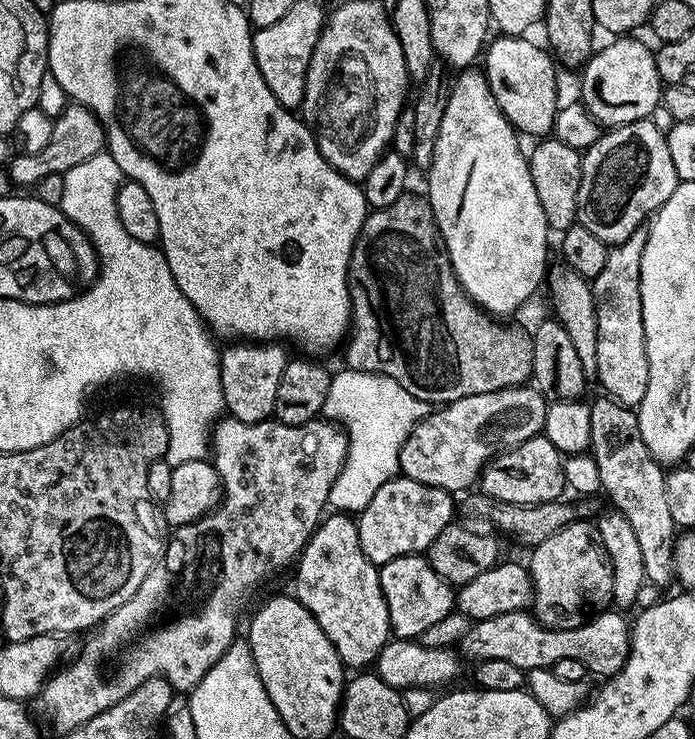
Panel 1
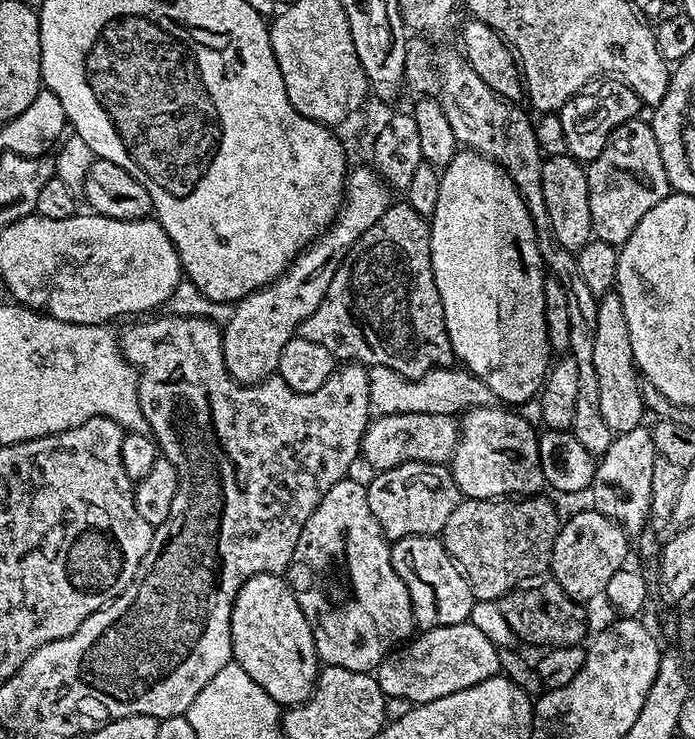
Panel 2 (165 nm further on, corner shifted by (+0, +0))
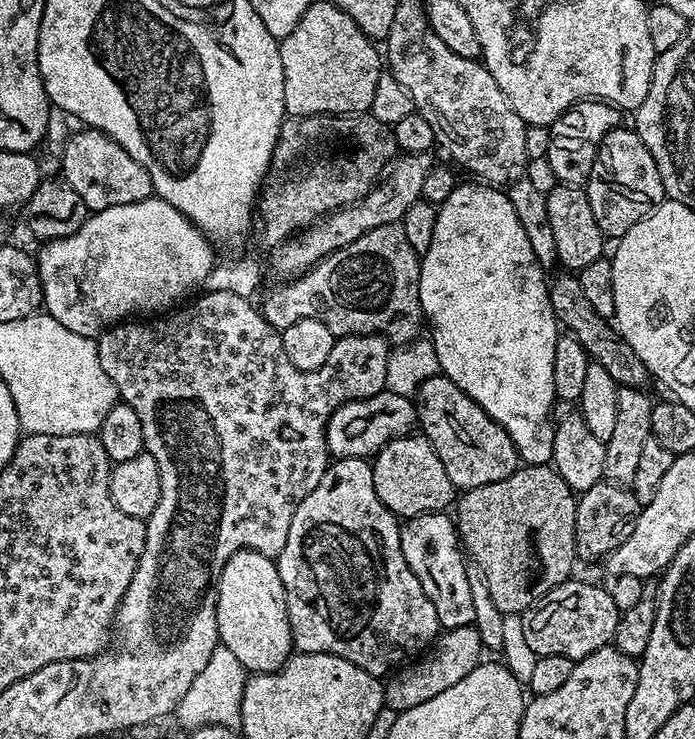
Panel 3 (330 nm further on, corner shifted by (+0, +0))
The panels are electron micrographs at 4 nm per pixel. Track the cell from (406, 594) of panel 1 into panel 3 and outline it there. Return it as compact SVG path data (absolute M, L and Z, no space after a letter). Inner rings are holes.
M447 511L407 517L400 526L400 541L402 558L406 558L406 566L414 570L414 578L422 582L426 598L434 602L441 629L467 628L475 625L474 598L470 594L468 577L469 565L462 551L455 519Z

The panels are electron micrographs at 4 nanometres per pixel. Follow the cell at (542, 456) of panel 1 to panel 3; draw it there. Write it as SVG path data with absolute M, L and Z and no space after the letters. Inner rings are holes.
M437 374L426 378L415 394L414 403L416 406L416 422L419 431L428 439L430 446L434 446L434 454L438 454L438 458L442 458L442 466L446 466L446 474L450 474L450 482L452 483L453 489L467 490L477 488L478 486L486 486L490 482L502 482L502 478L510 478L510 474L514 474L516 469L521 467L522 461L518 450L514 446L514 442L510 438L510 434L506 434L506 430L502 426L498 426L498 422L494 422L494 418L490 418L490 414L486 414L486 410L482 410L482 406L478 406L478 402L474 402L474 398L467 396L449 376Z

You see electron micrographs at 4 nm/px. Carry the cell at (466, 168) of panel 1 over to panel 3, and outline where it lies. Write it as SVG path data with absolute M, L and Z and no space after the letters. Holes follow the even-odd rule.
M483 182L471 183L457 183L454 194L450 194L450 198L446 198L446 202L442 202L437 207L434 242L430 242L430 250L422 253L420 261L420 305L424 311L424 320L427 327L428 324L432 327L430 339L438 354L439 371L443 375L449 376L467 396L474 398L474 402L478 402L478 406L482 406L482 410L486 410L486 414L490 414L490 418L494 418L494 422L498 422L498 426L502 426L506 430L506 434L510 434L521 461L525 465L548 464L554 450L552 408L557 401L554 390L554 346L558 335L558 321L550 306L546 270L538 262L538 258L530 246L530 238L526 238L526 230L522 230L522 222L518 222L518 214L510 202L507 191Z

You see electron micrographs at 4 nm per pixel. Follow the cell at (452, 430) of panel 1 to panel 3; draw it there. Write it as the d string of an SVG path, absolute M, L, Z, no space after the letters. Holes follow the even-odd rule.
M385 390L365 400L352 400L340 407L328 420L326 442L333 457L372 458L393 438L407 436L416 427L415 403L409 397Z

